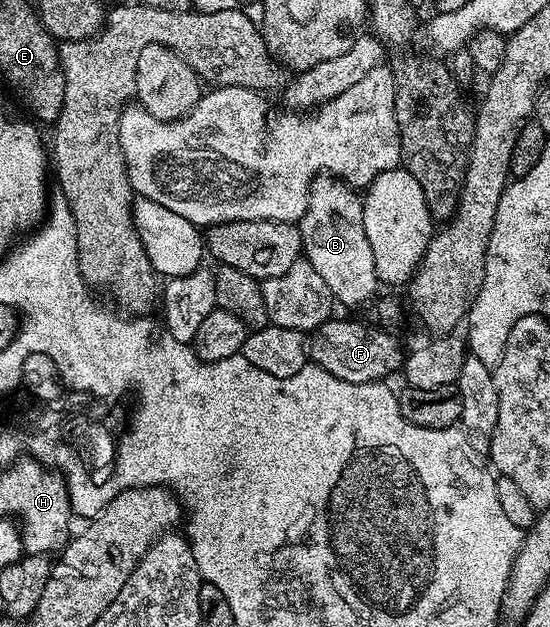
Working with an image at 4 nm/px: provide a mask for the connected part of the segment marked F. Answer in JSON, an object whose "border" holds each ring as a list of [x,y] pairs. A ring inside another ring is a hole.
{"border":[[[330,317],[323,325],[313,328],[307,339],[307,355],[316,366],[327,369],[335,377],[352,383],[376,383],[388,380],[402,370],[401,343],[380,326],[368,327],[357,319]]]}

